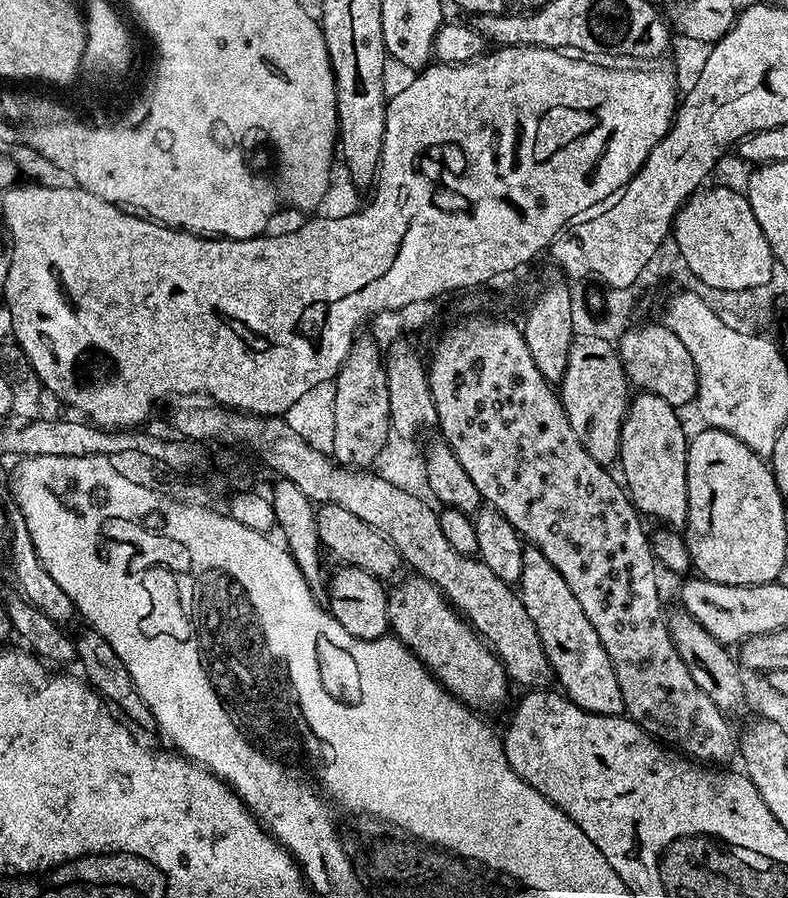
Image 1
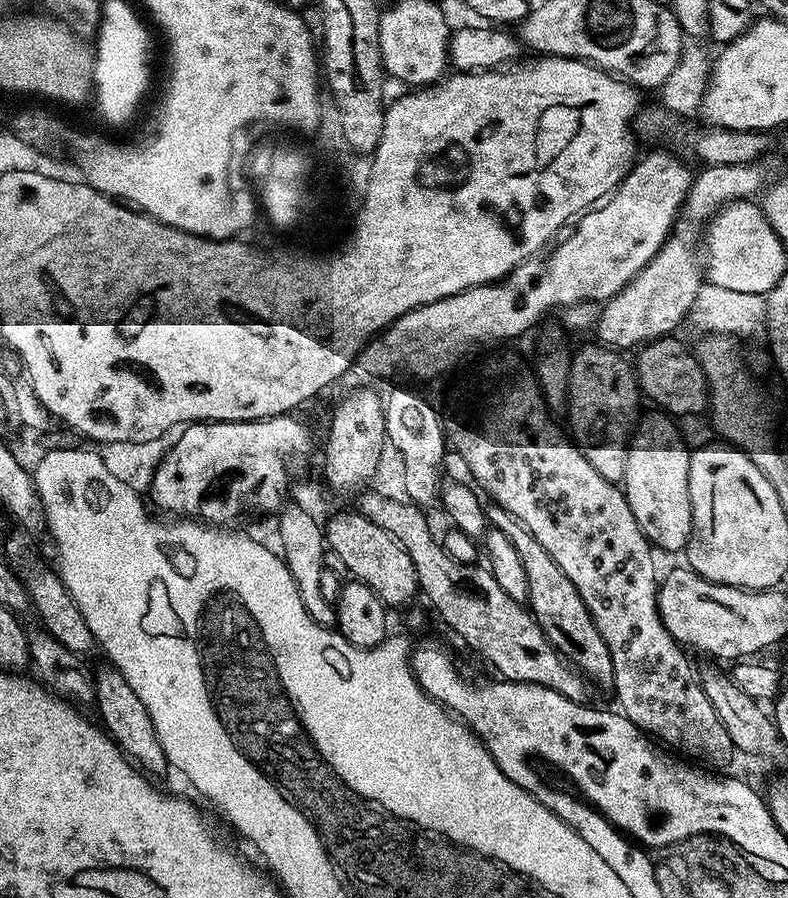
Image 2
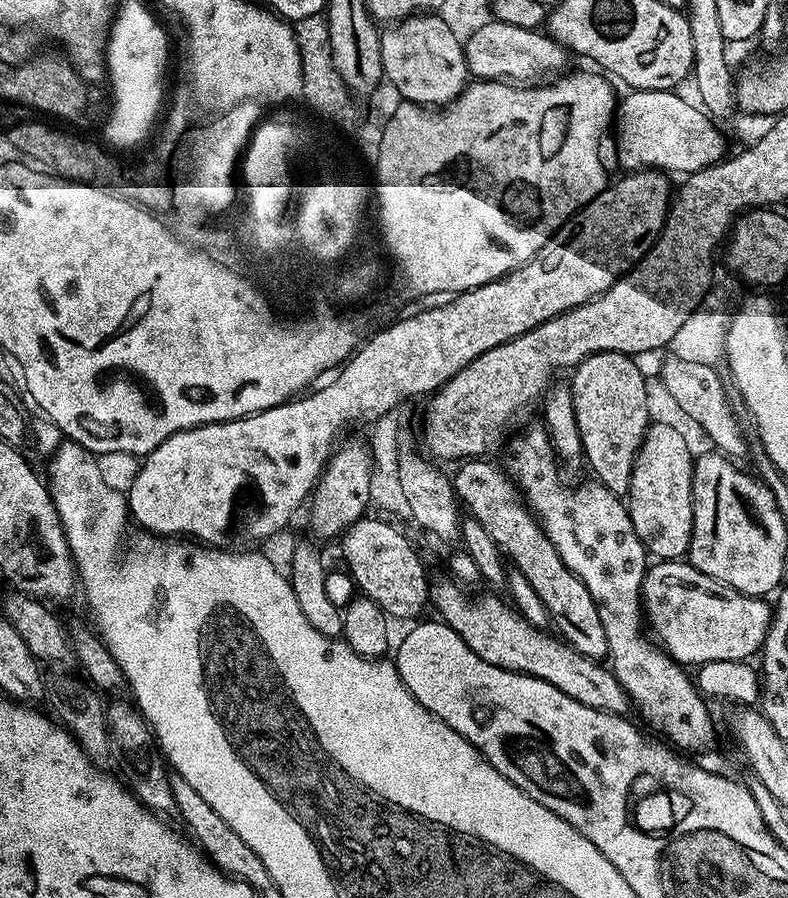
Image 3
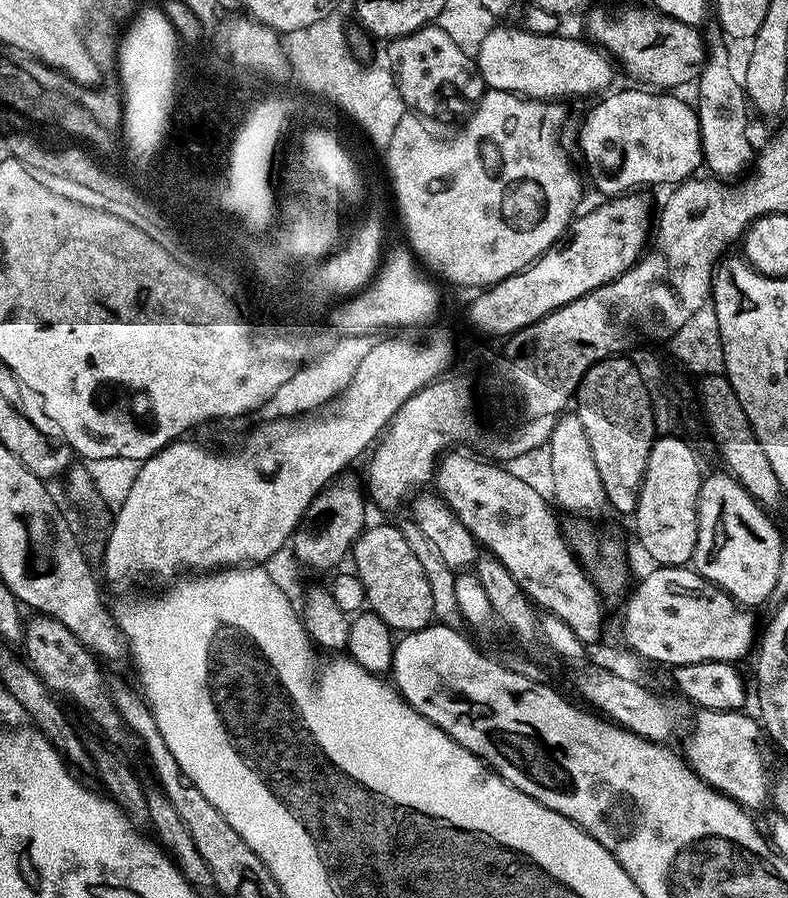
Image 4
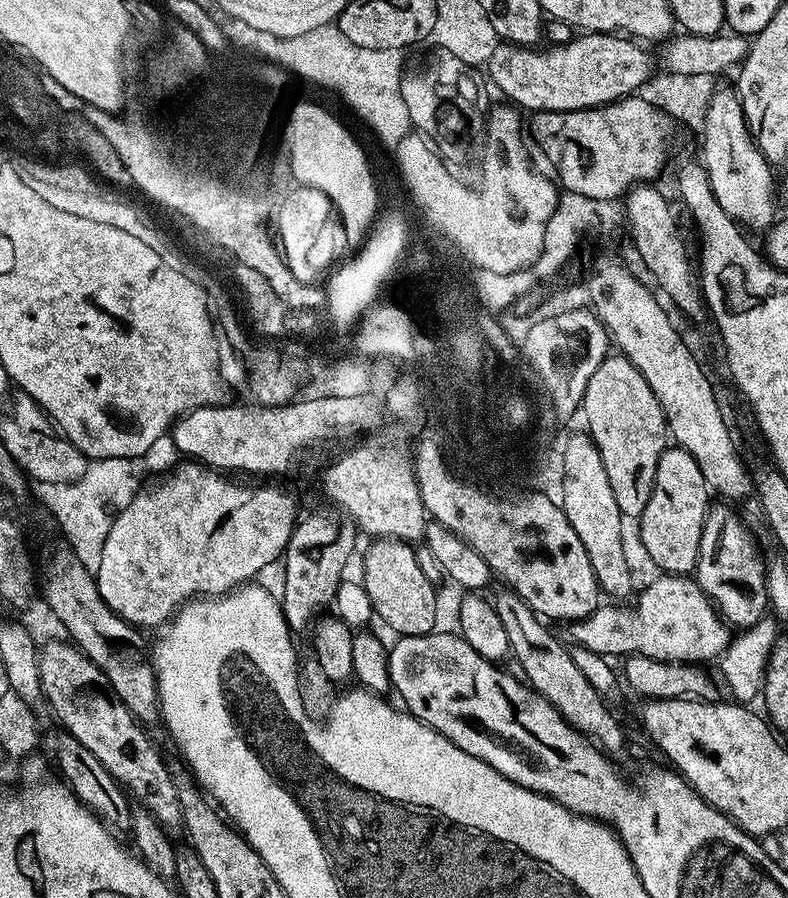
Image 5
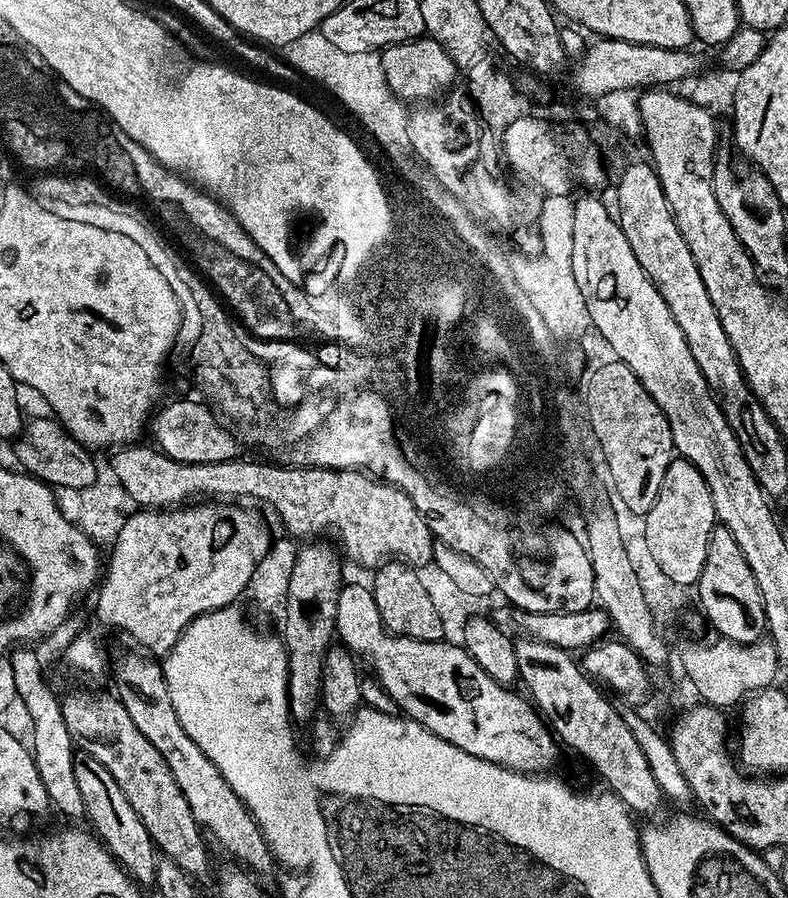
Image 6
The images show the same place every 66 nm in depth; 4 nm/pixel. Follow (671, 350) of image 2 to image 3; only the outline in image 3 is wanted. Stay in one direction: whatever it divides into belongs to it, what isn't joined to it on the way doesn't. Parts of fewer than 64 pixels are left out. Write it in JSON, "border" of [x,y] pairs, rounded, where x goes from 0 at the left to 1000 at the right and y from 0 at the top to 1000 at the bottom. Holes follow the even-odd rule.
{"border":[[[850,394],[843,400],[838,420],[864,455],[901,483],[909,501],[925,511],[942,512],[951,507],[952,494],[948,494],[939,472],[924,452],[924,439],[911,412],[907,406],[887,405]]]}

